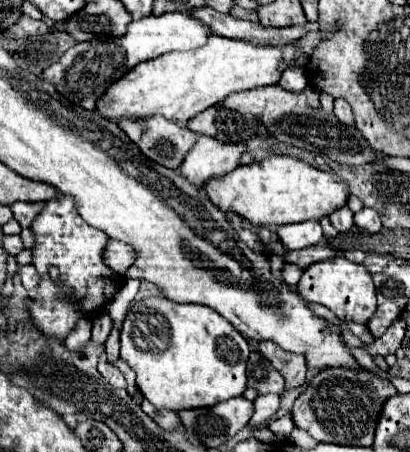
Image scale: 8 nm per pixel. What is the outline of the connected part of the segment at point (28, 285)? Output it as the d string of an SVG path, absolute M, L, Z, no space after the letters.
M25 265L25 267L21 267L21 269L19 269L19 275L21 275L21 281L23 281L25 289L33 293L33 291L37 289L39 281L41 281L41 275L37 273L37 269L35 269L33 265Z

